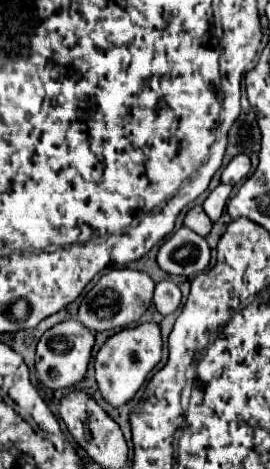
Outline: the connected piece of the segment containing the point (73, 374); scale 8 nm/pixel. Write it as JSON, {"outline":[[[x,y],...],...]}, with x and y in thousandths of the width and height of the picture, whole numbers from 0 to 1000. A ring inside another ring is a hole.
{"outline":[[[252,680],[200,693],[156,714],[133,744],[133,791],[148,812],[200,834],[274,825],[319,800],[341,740],[348,740],[348,710],[326,697],[296,693],[289,684]]]}

